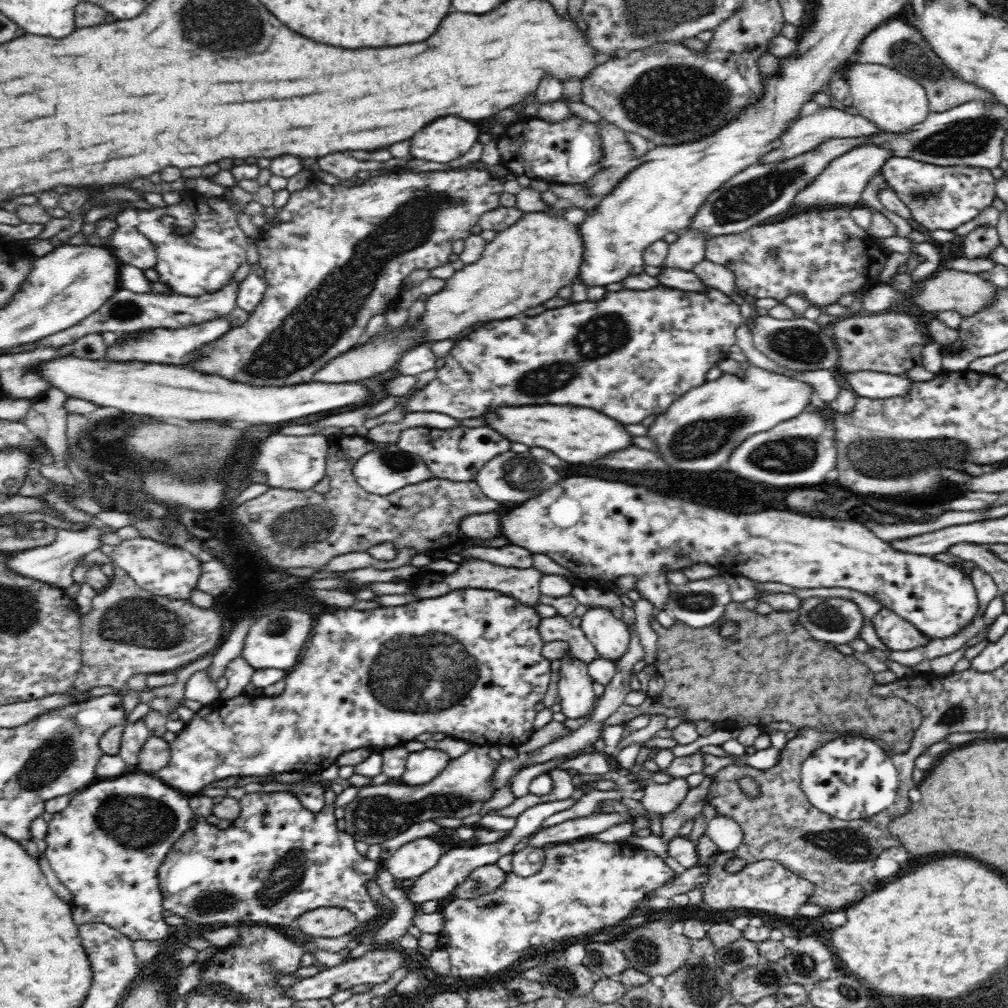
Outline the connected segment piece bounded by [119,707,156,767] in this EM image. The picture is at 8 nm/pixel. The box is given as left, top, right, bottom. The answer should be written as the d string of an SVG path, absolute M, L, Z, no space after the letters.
M144 707L144 710L142 718L134 721L128 720L124 725L119 755L120 758L124 759L128 767L134 766L139 762L142 746L151 736L150 729L145 723L145 716L150 711L156 710L148 707Z

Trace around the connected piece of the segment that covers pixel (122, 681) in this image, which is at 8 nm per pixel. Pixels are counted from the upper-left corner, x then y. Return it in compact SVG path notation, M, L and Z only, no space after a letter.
M111 561L108 562L114 569L114 575L110 578L110 583L102 589L101 593L98 593L92 599L92 608L86 612L86 614L80 613L80 633L82 633L81 640L81 661L82 668L79 670L77 680L74 683L73 689L78 691L88 691L95 686L112 686L112 688L119 688L120 690L129 691L126 682L130 676L134 674L156 674L156 673L167 673L175 672L176 670L184 667L186 664L198 660L203 655L208 654L210 650L216 650L223 641L222 636L222 620L218 618L218 614L214 612L214 607L211 608L200 608L196 606L190 599L186 600L174 600L166 596L158 596L157 594L152 594L147 590L144 590L135 583L134 579L131 579L125 571L122 571L122 568L119 568L118 565Z

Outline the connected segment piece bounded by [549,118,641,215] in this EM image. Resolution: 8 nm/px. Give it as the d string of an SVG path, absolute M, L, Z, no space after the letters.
M600 118L598 122L594 122L594 125L598 127L598 133L600 133L600 141L602 141L602 160L600 163L603 164L602 170L596 172L590 180L580 184L564 184L558 185L552 183L549 186L550 192L556 194L558 198L566 200L572 208L580 209L587 215L593 213L599 202L603 199L603 196L610 194L614 188L624 180L629 172L632 172L635 168L638 168L641 164L638 160L638 156L635 155L634 147L628 141L627 131L622 130L619 126L608 122L604 118Z

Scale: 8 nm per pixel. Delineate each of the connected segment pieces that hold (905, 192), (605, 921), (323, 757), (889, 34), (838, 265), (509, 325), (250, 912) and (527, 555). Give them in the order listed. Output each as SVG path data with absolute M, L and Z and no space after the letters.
M894 155L883 164L880 175L909 208L911 218L930 232L955 230L986 208L994 207L996 199L996 179L987 168L942 166Z
M595 839L586 840L583 842L570 842L562 843L559 845L552 845L545 849L545 861L544 866L535 875L529 877L516 876L516 874L510 872L507 873L506 880L494 891L488 894L477 896L475 899L461 899L456 897L448 906L443 910L444 923L442 923L442 930L438 932L438 948L446 950L450 957L451 975L456 978L472 978L472 976L478 976L478 978L486 978L486 976L494 976L510 966L514 966L524 956L534 956L538 954L540 950L546 950L546 946L552 944L562 944L572 938L578 938L578 936L584 936L584 934L592 934L600 928L613 927L622 919L626 919L634 909L637 908L642 898L650 891L654 891L656 888L660 888L663 884L666 884L670 879L673 879L674 870L670 869L666 864L666 861L656 857L654 853L650 851L642 850L640 847L631 845L630 843L604 843Z
M463 588L453 590L444 596L431 599L420 599L396 607L376 607L370 610L336 611L333 609L317 612L313 624L311 637L305 644L298 664L293 666L291 672L285 676L284 690L275 696L246 696L241 694L236 698L223 699L221 696L203 705L194 713L189 723L177 733L177 737L169 742L170 760L165 768L156 771L152 776L164 780L164 784L180 792L199 792L208 787L212 782L230 777L266 776L277 773L296 772L308 778L320 778L320 774L331 764L336 763L340 754L356 748L389 749L404 745L424 732L443 732L448 737L464 740L475 745L504 745L519 747L529 743L530 737L538 730L534 727L536 718L536 704L544 698L548 684L550 684L550 661L544 659L541 650L544 646L538 622L540 615L535 607L526 606L516 599L506 596L501 592L481 588Z
M888 20L875 28L862 40L857 48L856 62L862 64L881 64L893 68L906 76L913 77L926 88L931 112L946 112L970 100L991 100L994 104L994 95L977 88L974 84L967 84L965 80L954 77L952 71L943 66L942 61L934 56L930 46L924 42L918 31L906 26L905 20Z
M821 206L804 210L782 221L758 223L744 232L713 236L705 246L705 259L734 271L739 291L756 298L773 298L780 304L789 296L804 292L811 305L836 304L844 294L865 293L882 282L880 274L889 253L877 246L870 232L862 230L849 215L848 207Z
M660 284L656 288L650 288L650 290L622 289L619 292L608 292L600 302L584 301L580 304L565 305L562 308L556 308L556 310L546 310L531 318L522 315L487 322L454 345L454 348L448 352L441 363L434 380L413 396L408 396L409 400L405 396L398 398L396 404L398 402L405 404L404 408L408 408L409 412L435 412L459 420L462 418L478 418L492 406L506 406L506 404L518 404L518 406L558 404L558 406L562 406L562 404L568 404L568 406L593 408L602 414L606 414L606 416L610 416L610 418L614 418L614 420L618 420L618 422L622 422L622 424L639 424L646 416L665 413L675 400L684 396L689 390L708 381L706 374L712 368L716 368L718 362L728 359L730 347L734 345L738 328L747 323L740 314L738 304L734 304L726 293L712 288L704 291L684 291L664 287Z
M331 789L326 791L326 804L321 812L311 812L302 806L300 800L294 795L285 793L247 793L240 798L240 815L229 825L205 825L205 818L197 817L198 824L189 830L174 844L174 847L168 852L158 869L158 887L162 893L163 908L169 911L171 915L186 919L185 923L198 925L199 930L211 930L225 926L235 925L268 925L274 928L285 928L296 921L298 916L316 910L316 908L344 908L350 910L357 917L359 923L370 921L374 916L380 916L385 912L379 906L373 903L370 894L366 891L364 884L368 880L374 880L376 873L383 868L381 861L369 860L357 852L355 848L356 841L346 832L339 830L336 826L338 819L335 818L337 796Z
M507 544L496 548L475 546L462 551L461 554L467 560L479 558L505 567L525 569L533 566L533 554L516 545Z

